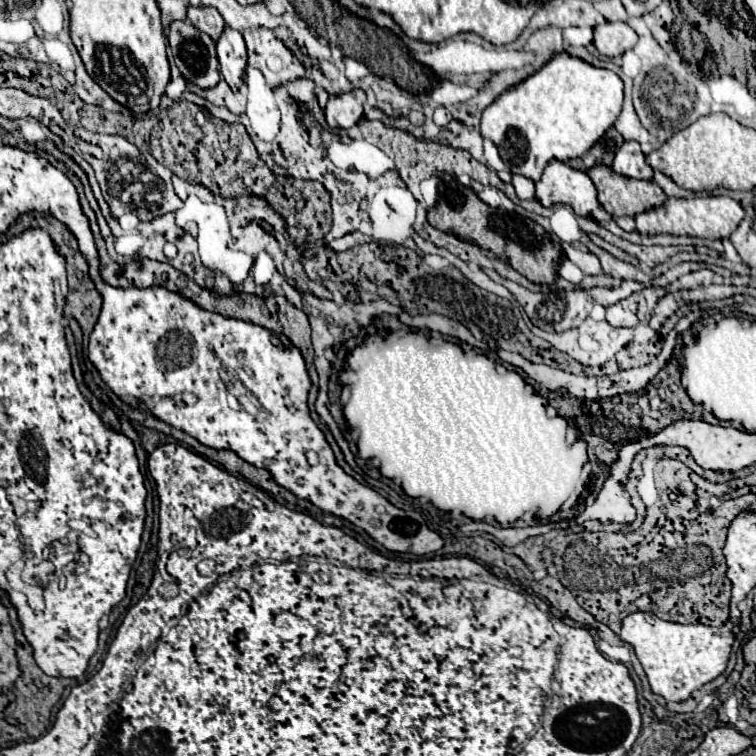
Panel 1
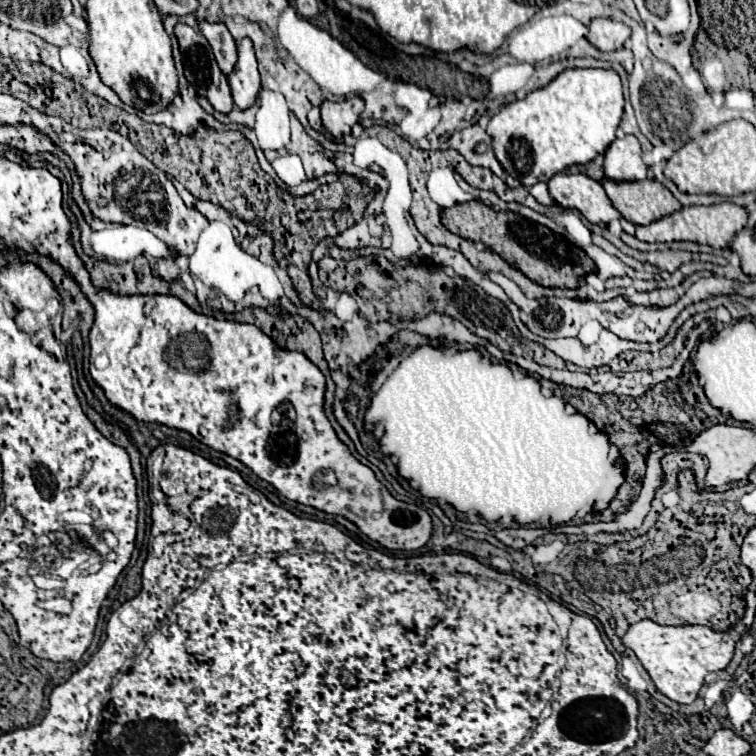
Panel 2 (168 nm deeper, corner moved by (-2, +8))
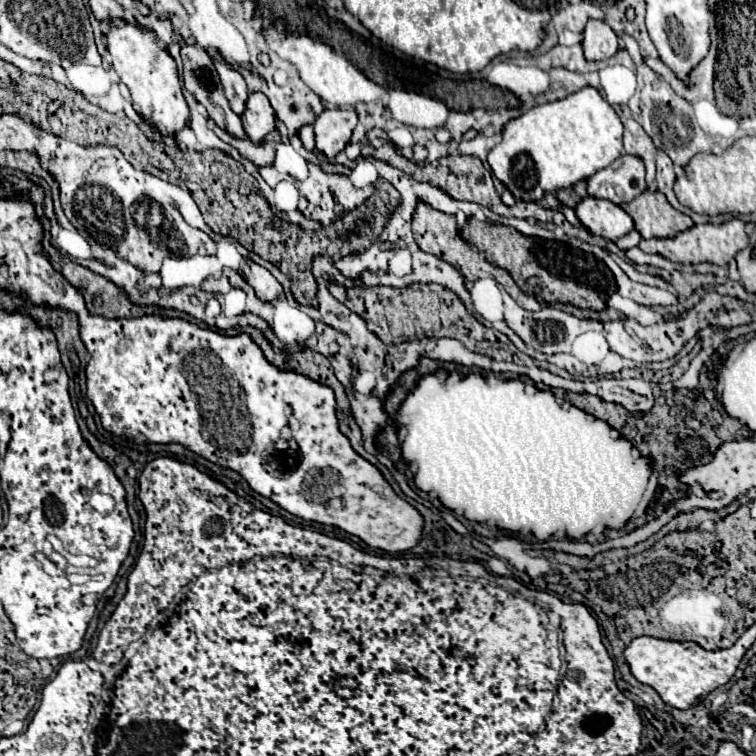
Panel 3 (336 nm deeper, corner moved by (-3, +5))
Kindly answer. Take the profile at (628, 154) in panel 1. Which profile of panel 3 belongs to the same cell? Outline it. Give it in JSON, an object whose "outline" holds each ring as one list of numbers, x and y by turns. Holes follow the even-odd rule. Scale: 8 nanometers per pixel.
{"outline":[[619,155,611,167,597,171,587,185,587,193,593,197,609,199,615,205,629,203,647,189,643,159,635,159,635,155]]}

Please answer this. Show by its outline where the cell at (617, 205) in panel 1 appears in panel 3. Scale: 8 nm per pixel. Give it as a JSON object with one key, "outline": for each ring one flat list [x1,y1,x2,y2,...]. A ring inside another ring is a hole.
{"outline":[[643,191,631,203,623,205,623,211,631,215,643,239,675,237,679,231,693,227,691,217,671,207,661,191]]}

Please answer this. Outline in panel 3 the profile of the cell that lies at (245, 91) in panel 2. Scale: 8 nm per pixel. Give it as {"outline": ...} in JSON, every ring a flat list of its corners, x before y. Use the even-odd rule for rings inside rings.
{"outline":[[259,91,249,93,247,111,243,111,241,121,243,121,245,133,255,143,259,143,269,131,275,129,275,111,271,109,269,99,263,93,259,93]]}

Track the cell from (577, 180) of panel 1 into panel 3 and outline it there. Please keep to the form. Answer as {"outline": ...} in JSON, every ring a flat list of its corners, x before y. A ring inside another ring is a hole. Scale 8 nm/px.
{"outline":[[587,195,575,205,575,213,593,235,609,241,615,241,633,229,633,219,619,205,607,199,595,199]]}

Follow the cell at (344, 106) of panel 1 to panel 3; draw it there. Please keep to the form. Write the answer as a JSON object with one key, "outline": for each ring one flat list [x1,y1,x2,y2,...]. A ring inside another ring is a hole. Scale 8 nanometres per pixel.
{"outline":[[325,109,315,119,315,147,333,159,349,143,355,125,355,109]]}

